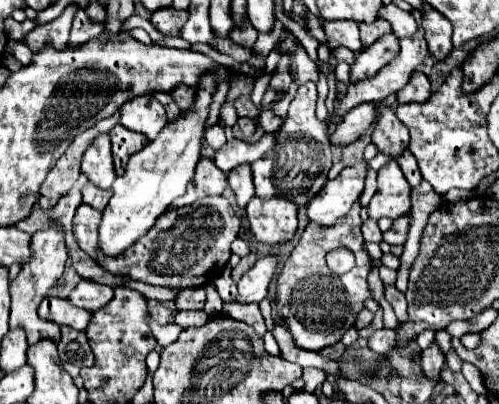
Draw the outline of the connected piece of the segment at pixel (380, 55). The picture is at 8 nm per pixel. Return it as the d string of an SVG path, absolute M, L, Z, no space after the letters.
M387 33L377 39L371 47L365 47L357 57L357 63L351 67L351 79L363 79L363 75L375 75L391 59L399 55L399 39L395 33Z

